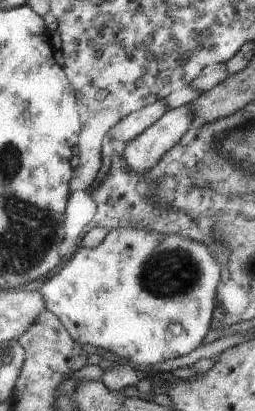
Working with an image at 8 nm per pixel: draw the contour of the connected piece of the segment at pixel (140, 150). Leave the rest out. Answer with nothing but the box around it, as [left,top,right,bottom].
[121,103,193,173]

